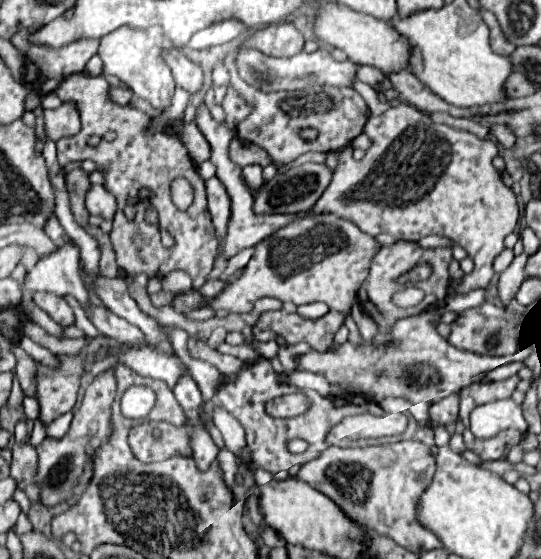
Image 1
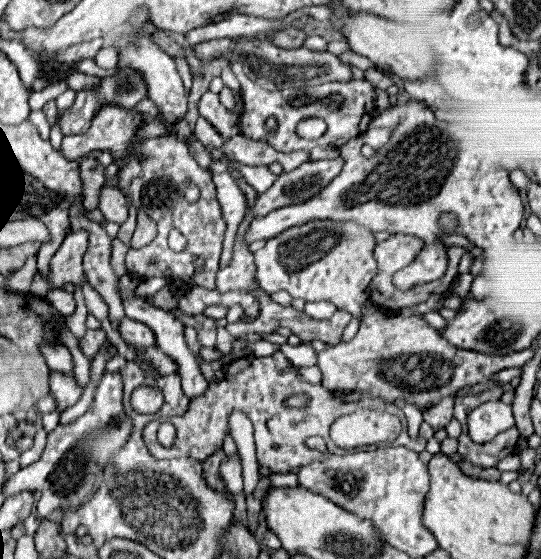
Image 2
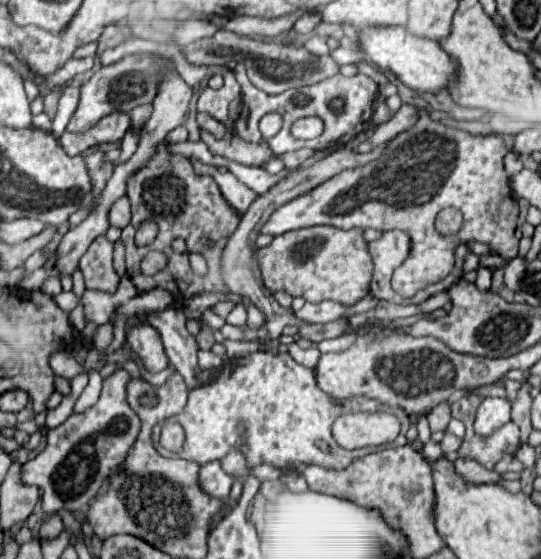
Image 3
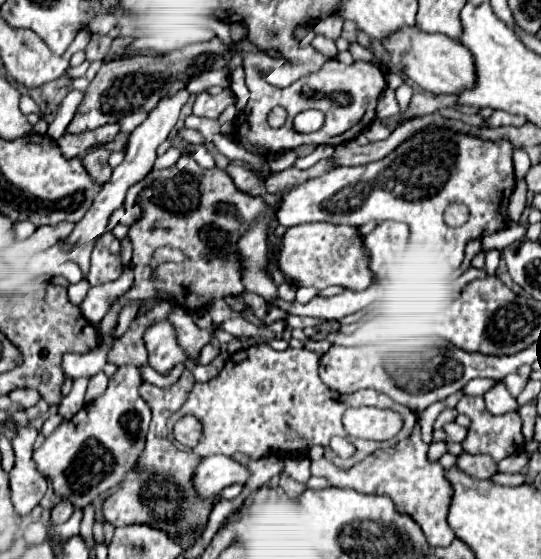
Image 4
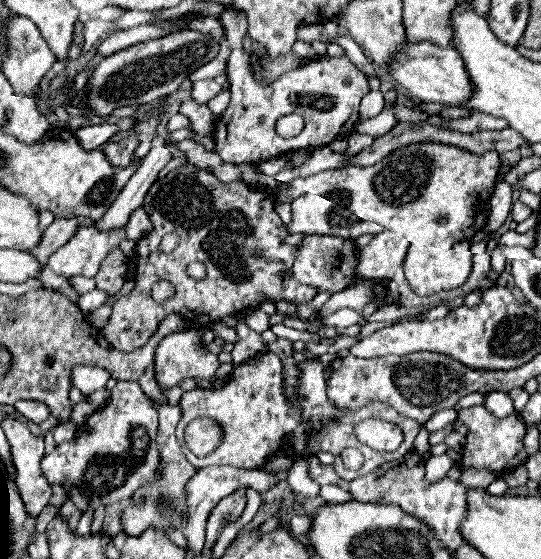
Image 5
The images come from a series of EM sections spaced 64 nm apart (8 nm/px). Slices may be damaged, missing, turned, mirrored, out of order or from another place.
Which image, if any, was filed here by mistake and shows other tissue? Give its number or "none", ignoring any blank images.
none

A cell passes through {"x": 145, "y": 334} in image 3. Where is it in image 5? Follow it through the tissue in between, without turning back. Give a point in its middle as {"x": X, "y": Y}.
{"x": 182, "y": 356}

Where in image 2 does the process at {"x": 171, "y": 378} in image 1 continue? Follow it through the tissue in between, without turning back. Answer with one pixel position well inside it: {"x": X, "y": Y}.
{"x": 152, "y": 357}

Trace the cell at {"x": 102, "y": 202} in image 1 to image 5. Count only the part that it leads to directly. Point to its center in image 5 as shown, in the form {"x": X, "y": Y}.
{"x": 140, "y": 226}

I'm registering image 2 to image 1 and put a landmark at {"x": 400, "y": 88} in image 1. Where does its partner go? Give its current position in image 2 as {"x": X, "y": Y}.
{"x": 407, "y": 84}

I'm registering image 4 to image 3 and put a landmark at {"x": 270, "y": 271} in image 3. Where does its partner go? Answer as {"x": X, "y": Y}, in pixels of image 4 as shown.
{"x": 276, "y": 264}

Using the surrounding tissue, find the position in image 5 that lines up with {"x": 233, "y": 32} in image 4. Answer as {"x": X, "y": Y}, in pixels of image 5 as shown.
{"x": 228, "y": 22}

